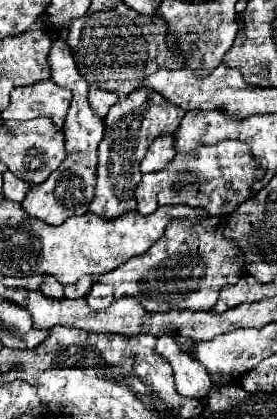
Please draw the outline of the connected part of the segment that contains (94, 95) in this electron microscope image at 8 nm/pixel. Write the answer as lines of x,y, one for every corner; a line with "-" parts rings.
95,85
89,87
89,103
93,105
93,109
105,117
105,113
109,111
109,107
117,101
117,95
111,93
111,91
105,91
105,89
99,89

